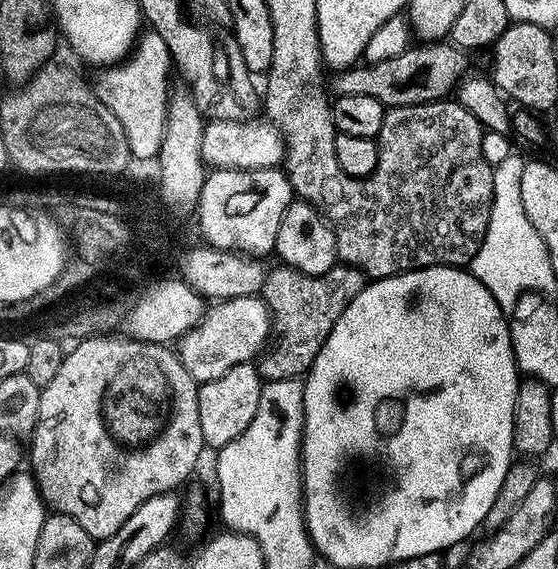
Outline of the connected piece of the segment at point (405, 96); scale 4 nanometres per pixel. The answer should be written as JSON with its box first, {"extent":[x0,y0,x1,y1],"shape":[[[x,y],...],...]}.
{"extent":[328,42,463,110],"shape":[[[422,42],[417,46],[419,48],[410,46],[406,52],[386,61],[362,62],[335,71],[334,81],[330,86],[328,84],[329,91],[335,97],[368,94],[368,98],[376,98],[390,110],[409,104],[425,104],[427,100],[443,99],[449,93],[446,91],[450,87],[453,89],[463,79],[463,53],[442,42]]]}

